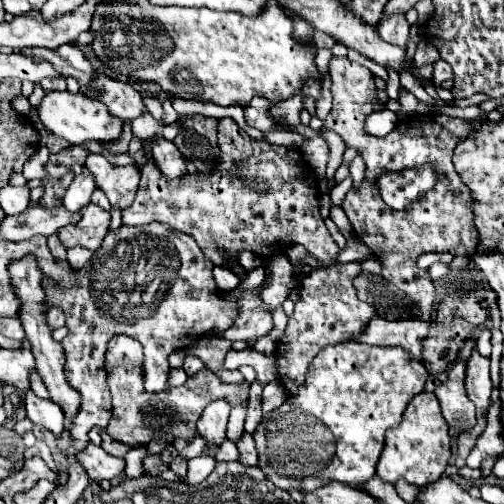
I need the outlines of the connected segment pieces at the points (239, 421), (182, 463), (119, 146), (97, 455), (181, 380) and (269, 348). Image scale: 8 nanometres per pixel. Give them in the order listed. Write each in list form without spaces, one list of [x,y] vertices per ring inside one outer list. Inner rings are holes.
[[[233,407],[231,409],[231,417],[229,417],[229,423],[227,423],[227,439],[231,443],[235,443],[235,445],[239,443],[239,439],[245,433],[245,429],[243,429],[245,415],[247,415],[247,409],[245,407]]]
[[[177,457],[177,459],[169,465],[169,469],[177,475],[177,481],[185,481],[185,475],[187,475],[187,459]]]
[[[131,121],[123,122],[123,133],[119,137],[119,139],[115,141],[110,141],[106,143],[103,147],[105,150],[112,154],[122,154],[126,153],[129,148],[129,143],[132,139],[132,131],[131,131]]]
[[[89,443],[87,449],[79,453],[79,461],[87,469],[87,473],[93,481],[103,481],[103,479],[111,481],[115,475],[123,473],[123,469],[125,469],[123,459],[109,455],[107,451],[99,449],[93,443]],[[89,467],[93,467],[93,471],[89,471]]]
[[[182,367],[170,368],[168,375],[168,383],[172,387],[183,385],[188,379],[187,374]]]
[[[263,337],[263,339],[259,339],[259,341],[253,345],[253,349],[259,351],[259,353],[265,353],[265,355],[275,355],[277,345],[275,345],[275,341],[271,341],[271,337]]]

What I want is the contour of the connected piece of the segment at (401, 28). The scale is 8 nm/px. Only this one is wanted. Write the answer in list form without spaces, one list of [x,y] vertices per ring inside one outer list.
[[[405,13],[403,15],[387,15],[387,19],[383,19],[383,23],[379,25],[379,35],[387,43],[405,47],[407,39],[409,39],[409,23],[405,19]]]

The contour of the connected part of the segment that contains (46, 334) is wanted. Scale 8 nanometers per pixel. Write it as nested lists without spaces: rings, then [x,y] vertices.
[[[23,257],[21,261],[13,263],[9,267],[9,273],[11,273],[11,279],[15,279],[15,293],[17,297],[21,299],[23,307],[21,307],[21,323],[23,323],[23,329],[25,329],[25,335],[29,337],[31,341],[31,353],[37,361],[37,369],[39,369],[39,375],[41,379],[45,381],[47,389],[49,389],[49,395],[51,395],[51,401],[57,403],[63,413],[65,413],[65,425],[71,427],[71,419],[77,415],[79,411],[79,393],[77,391],[71,391],[71,387],[67,387],[67,381],[65,381],[65,355],[63,355],[63,347],[59,341],[53,339],[53,331],[47,327],[45,323],[45,311],[43,311],[43,289],[41,289],[41,271],[37,267],[37,261],[35,257]]]

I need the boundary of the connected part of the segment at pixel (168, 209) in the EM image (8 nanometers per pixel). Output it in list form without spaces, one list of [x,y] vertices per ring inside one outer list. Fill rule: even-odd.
[[[229,117],[219,119],[217,141],[221,149],[219,167],[211,173],[197,171],[195,175],[165,179],[153,163],[143,165],[135,203],[123,209],[123,223],[165,223],[195,237],[207,259],[223,267],[229,267],[229,263],[225,263],[219,249],[225,249],[231,259],[237,259],[243,249],[253,251],[257,257],[269,257],[293,243],[303,245],[319,261],[331,263],[337,257],[339,247],[319,213],[317,175],[305,163],[303,153],[295,147],[249,139],[249,135]],[[233,163],[237,165],[237,175],[229,173]]]

